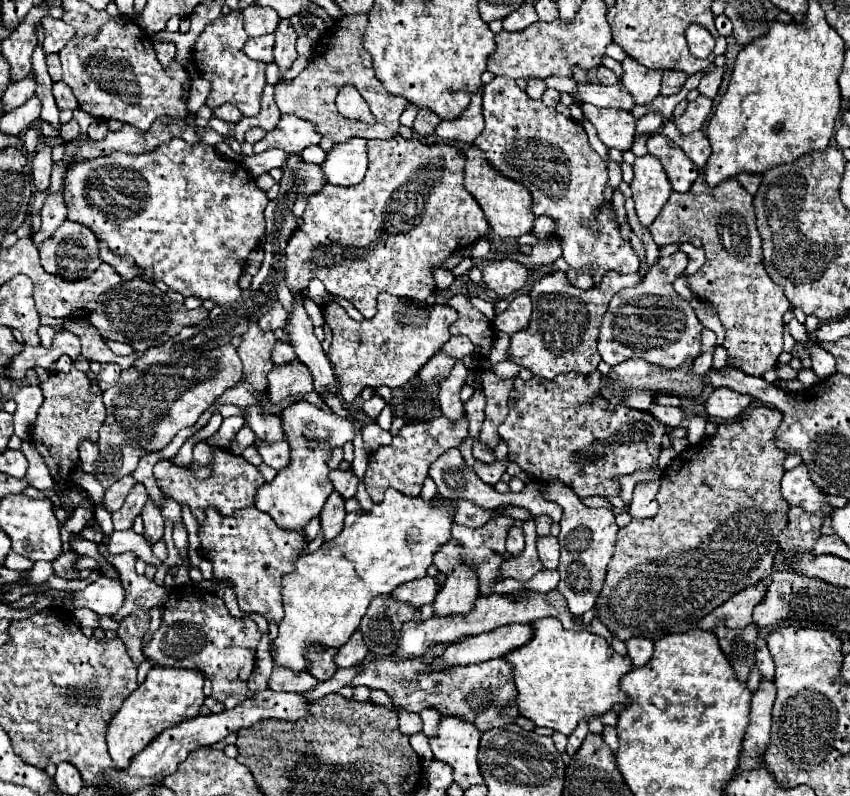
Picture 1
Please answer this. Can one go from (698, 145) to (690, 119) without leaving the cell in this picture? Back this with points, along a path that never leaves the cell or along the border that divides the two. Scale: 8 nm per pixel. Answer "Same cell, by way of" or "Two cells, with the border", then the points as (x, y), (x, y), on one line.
Two cells, with the border (671, 120), (674, 122), (674, 125), (676, 125), (677, 130), (680, 131), (681, 134), (688, 134), (699, 130), (704, 130)

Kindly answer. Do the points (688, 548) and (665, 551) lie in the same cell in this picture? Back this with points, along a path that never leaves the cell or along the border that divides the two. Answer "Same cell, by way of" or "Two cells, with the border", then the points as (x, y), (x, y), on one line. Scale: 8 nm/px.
Same cell, by way of (676, 546)

